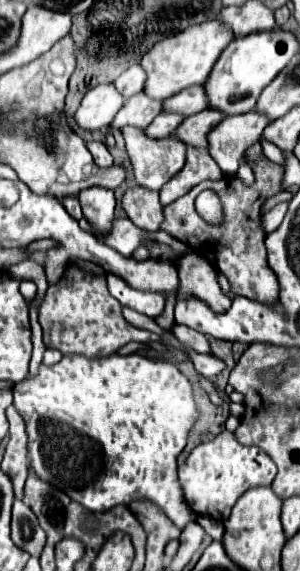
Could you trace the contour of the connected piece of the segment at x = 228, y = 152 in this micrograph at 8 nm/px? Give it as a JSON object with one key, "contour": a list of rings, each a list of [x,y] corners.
{"contour":[[[246,112],[228,116],[228,120],[222,120],[222,124],[210,132],[208,152],[226,176],[238,170],[244,150],[260,142],[260,136],[268,124],[270,118],[266,114]]]}

